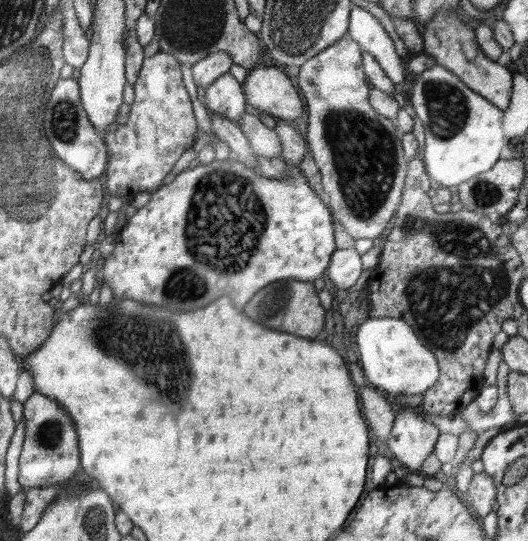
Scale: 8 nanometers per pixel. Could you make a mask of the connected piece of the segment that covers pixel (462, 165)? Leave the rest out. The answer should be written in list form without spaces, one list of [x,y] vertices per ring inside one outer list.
[[[439,65],[416,75],[413,83],[412,95],[407,99],[412,102],[412,108],[424,127],[423,163],[431,180],[454,190],[462,182],[490,170],[510,141],[503,129],[503,110],[494,106],[494,103],[486,100],[481,94],[470,90],[470,87],[450,70]]]

